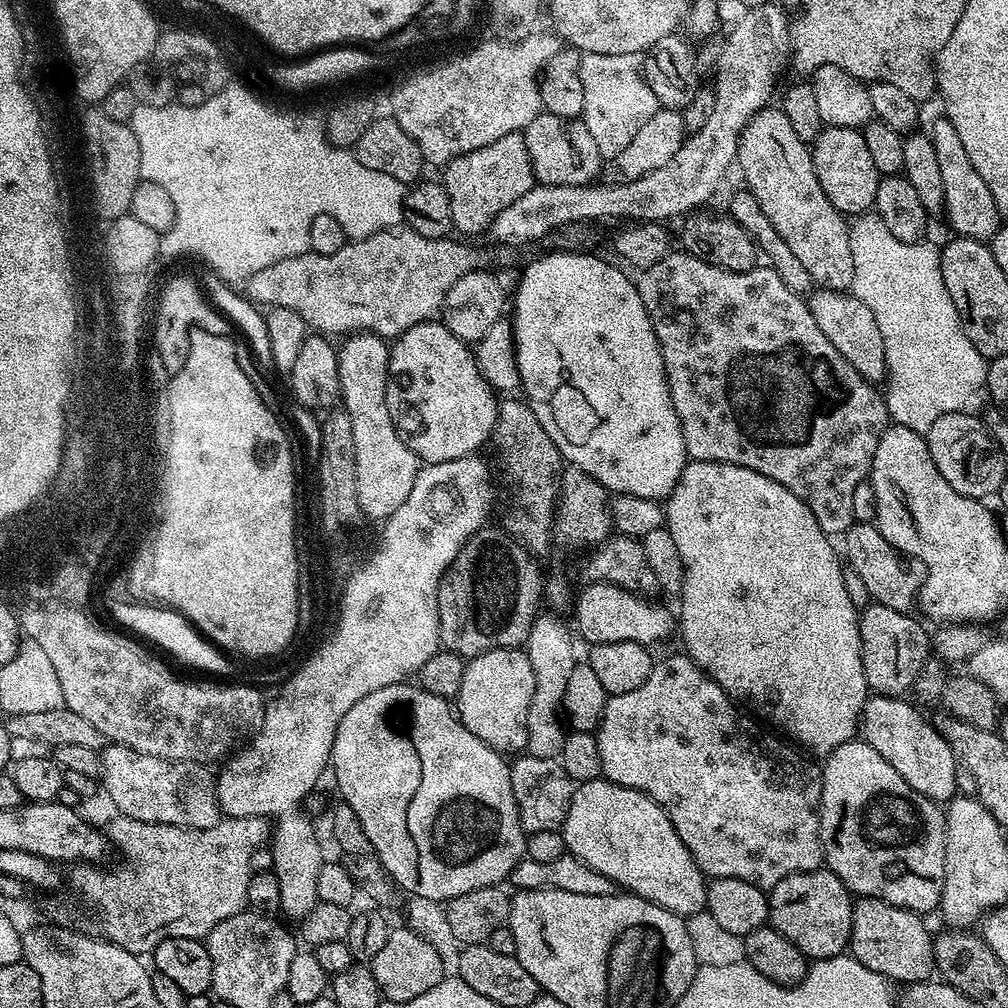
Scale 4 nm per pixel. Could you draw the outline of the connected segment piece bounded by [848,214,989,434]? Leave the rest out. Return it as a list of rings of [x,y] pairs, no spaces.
[[[875,214],[857,215],[851,221],[848,233],[850,254],[854,254],[851,295],[870,306],[870,314],[874,314],[878,330],[882,330],[882,342],[886,346],[886,403],[891,423],[926,434],[930,426],[942,418],[942,414],[965,411],[969,407],[967,404],[979,392],[985,391],[989,361],[978,354],[978,350],[974,350],[974,342],[970,342],[970,338],[966,338],[966,330],[962,330],[958,306],[954,306],[950,290],[946,290],[946,282],[942,282],[940,248],[937,245],[929,242],[898,242],[898,238],[890,234],[886,222],[882,222],[882,218]]]

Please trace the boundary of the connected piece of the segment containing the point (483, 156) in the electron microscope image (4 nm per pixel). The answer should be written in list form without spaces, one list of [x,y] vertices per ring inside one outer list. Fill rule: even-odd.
[[[511,132],[498,138],[498,142],[490,142],[478,150],[470,150],[454,158],[443,165],[442,172],[442,183],[450,198],[453,229],[457,233],[465,232],[468,236],[475,232],[487,233],[494,218],[498,218],[506,206],[518,202],[522,194],[535,188],[538,183],[530,154],[526,150],[526,142],[520,132]]]

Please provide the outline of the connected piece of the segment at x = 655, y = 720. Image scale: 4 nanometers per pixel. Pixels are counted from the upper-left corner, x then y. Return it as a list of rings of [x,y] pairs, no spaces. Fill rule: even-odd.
[[[687,654],[668,656],[665,660],[657,659],[650,670],[650,678],[638,686],[638,690],[630,690],[630,694],[609,696],[608,705],[600,719],[600,727],[594,735],[598,742],[598,754],[602,754],[602,776],[605,780],[613,780],[627,788],[646,794],[670,818],[678,838],[690,850],[694,862],[705,877],[741,879],[742,882],[770,890],[782,878],[795,872],[815,872],[822,864],[822,849],[820,847],[820,795],[822,794],[821,765],[811,764],[807,755],[801,754],[791,743],[785,742],[779,735],[771,736],[763,732],[752,720],[747,720],[738,707],[737,701],[726,695],[718,682],[710,679],[703,670],[692,661]]]

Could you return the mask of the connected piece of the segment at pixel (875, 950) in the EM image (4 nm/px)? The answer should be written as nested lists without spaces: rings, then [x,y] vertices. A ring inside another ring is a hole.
[[[861,896],[852,906],[851,955],[862,966],[882,974],[887,980],[901,985],[918,984],[929,979],[936,967],[932,949],[933,933],[923,924],[917,913],[882,902],[878,898]]]

